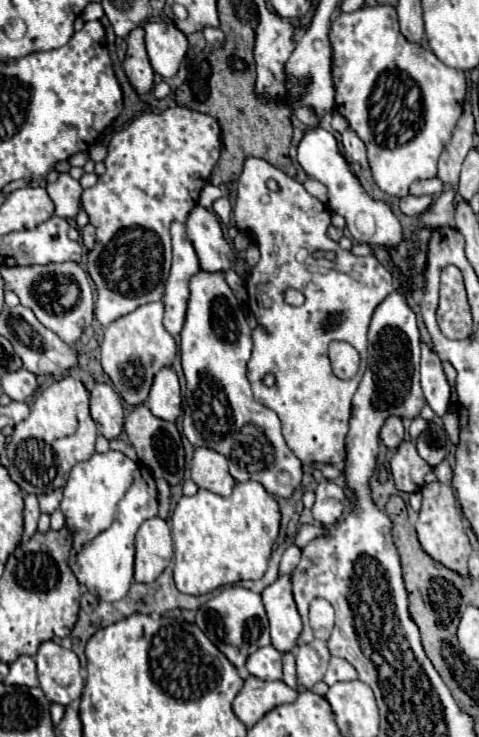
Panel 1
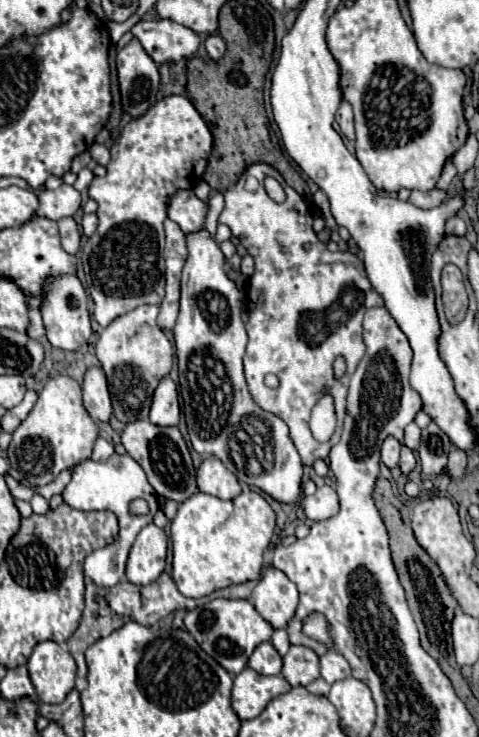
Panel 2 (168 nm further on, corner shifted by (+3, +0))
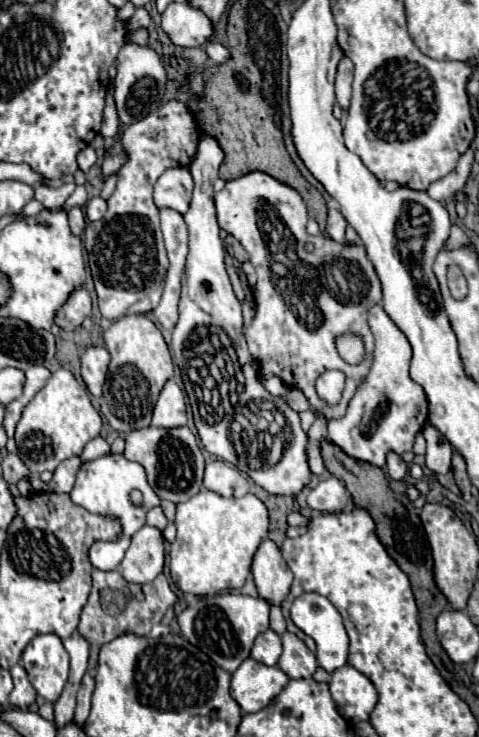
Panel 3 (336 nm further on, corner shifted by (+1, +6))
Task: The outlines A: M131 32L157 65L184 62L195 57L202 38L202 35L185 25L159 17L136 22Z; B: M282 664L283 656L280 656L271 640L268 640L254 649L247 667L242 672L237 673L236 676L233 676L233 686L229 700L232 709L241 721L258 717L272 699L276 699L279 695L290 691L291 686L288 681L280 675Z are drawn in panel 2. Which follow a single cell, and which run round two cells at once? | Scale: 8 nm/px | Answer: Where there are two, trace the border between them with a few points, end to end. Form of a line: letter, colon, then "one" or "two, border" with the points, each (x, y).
A: one
B: two, border (247, 666), (249, 665), (261, 674), (279, 675)

